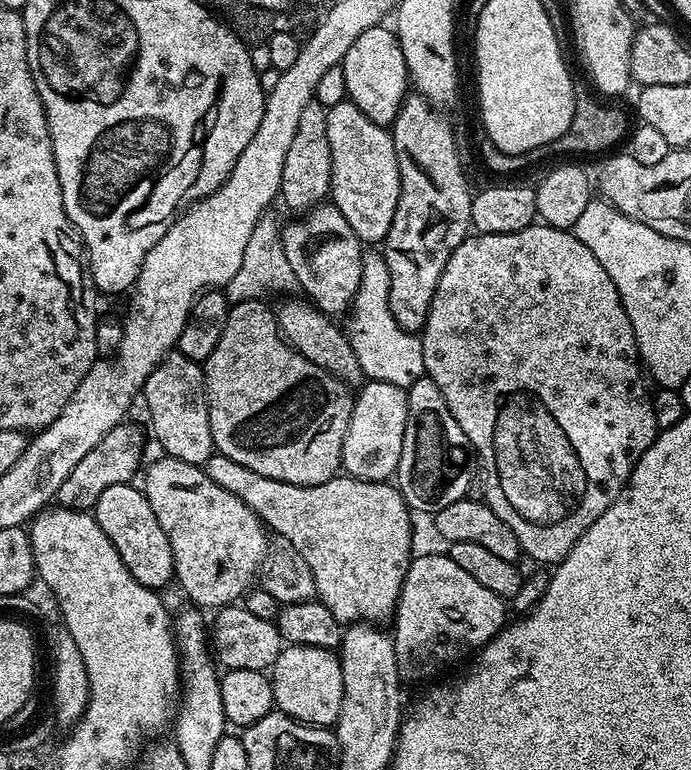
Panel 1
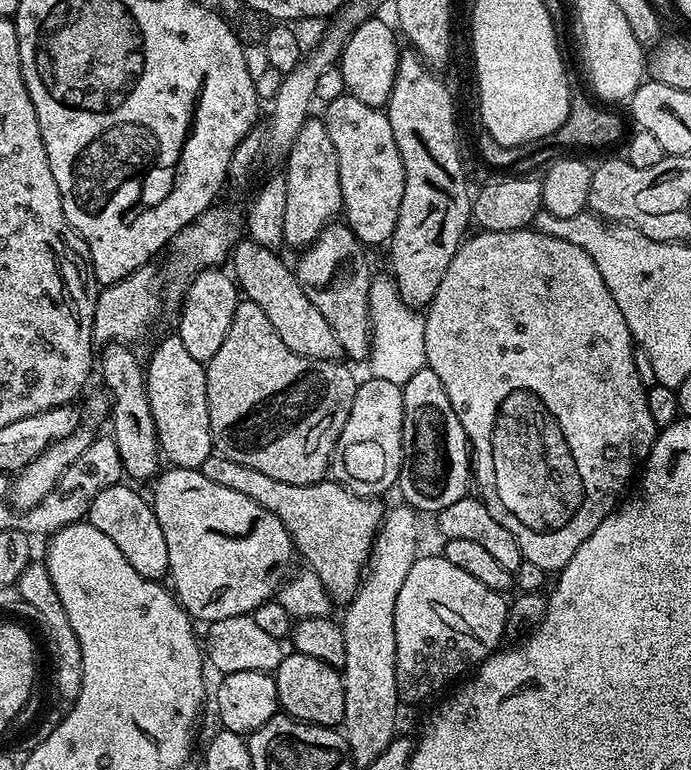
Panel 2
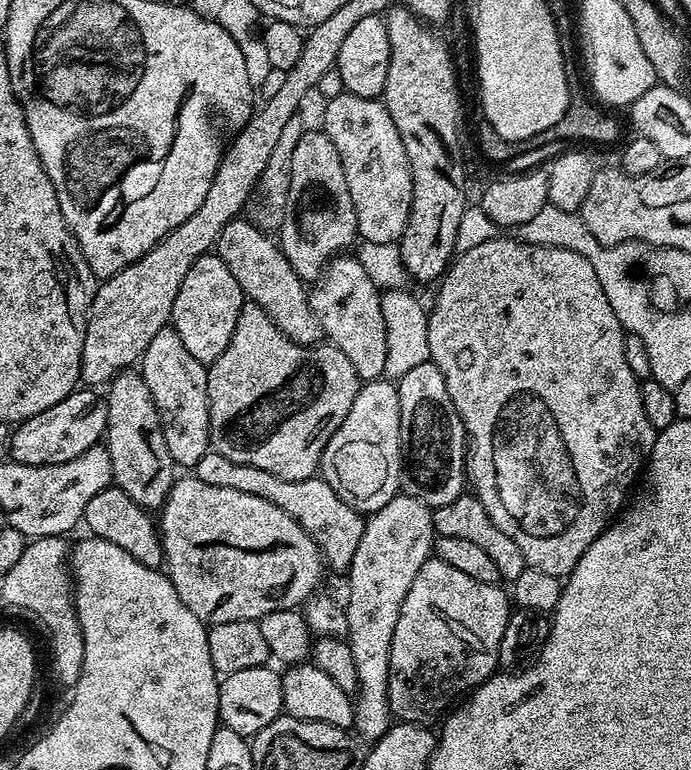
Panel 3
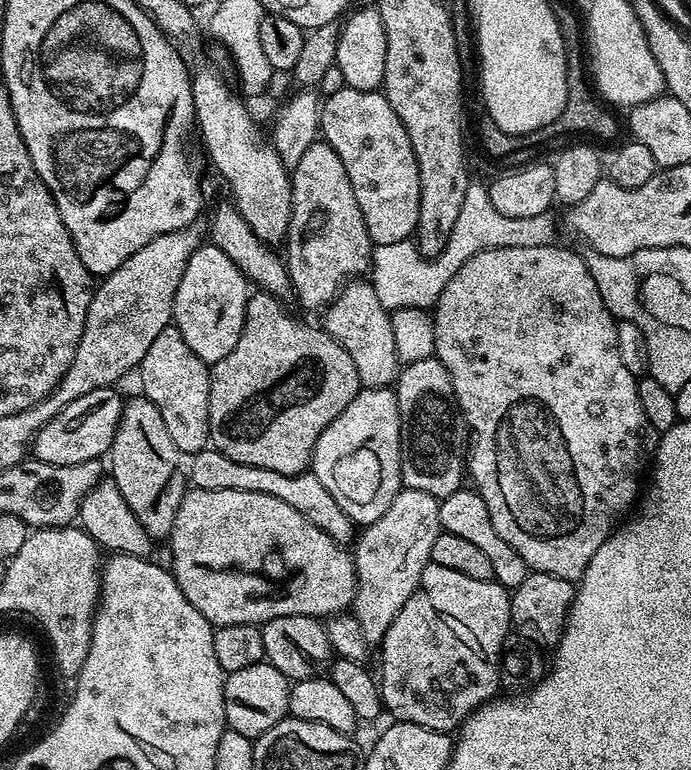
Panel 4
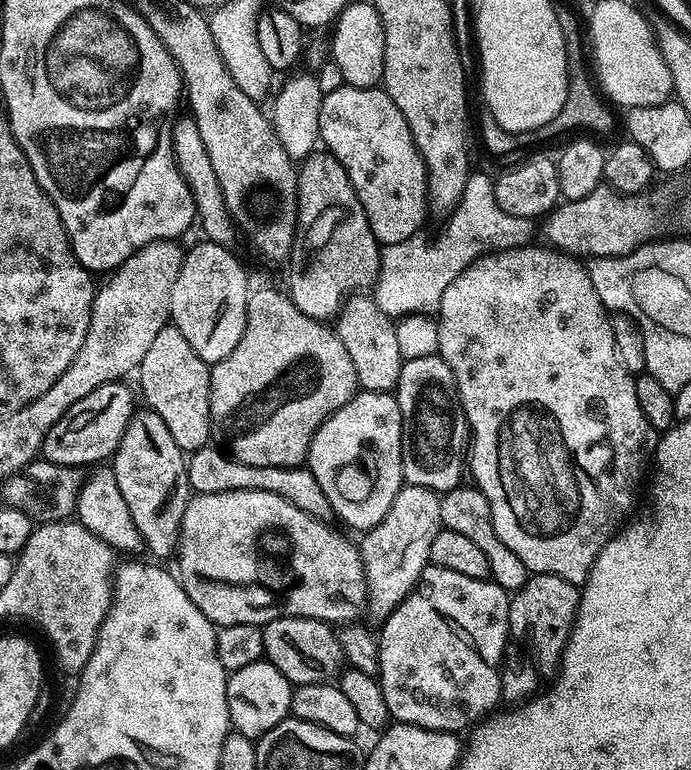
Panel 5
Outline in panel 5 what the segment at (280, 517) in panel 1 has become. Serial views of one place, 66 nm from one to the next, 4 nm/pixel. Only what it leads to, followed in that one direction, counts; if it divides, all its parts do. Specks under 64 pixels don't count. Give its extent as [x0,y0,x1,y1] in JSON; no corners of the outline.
[187,446,334,522]

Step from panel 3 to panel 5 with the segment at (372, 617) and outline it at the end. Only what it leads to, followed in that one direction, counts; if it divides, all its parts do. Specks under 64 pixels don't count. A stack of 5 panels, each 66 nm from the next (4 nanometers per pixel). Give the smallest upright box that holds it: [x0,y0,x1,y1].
[359,484,441,622]

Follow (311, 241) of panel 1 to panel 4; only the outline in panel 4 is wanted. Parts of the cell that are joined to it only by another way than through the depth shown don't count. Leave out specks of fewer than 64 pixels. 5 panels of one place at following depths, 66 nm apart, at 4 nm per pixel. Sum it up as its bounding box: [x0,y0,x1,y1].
[322,278,402,388]

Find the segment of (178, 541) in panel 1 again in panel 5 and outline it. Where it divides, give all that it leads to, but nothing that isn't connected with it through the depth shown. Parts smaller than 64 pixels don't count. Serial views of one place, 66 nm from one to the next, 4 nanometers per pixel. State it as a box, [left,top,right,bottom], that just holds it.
[178,490,368,626]

